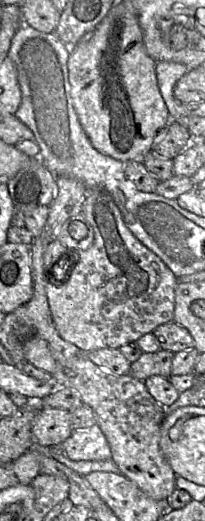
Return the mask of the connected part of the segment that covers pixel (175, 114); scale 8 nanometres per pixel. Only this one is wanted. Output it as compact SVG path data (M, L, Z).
M162 61L156 65L158 86L168 108L171 121L176 121L187 128L189 117L181 116L181 106L174 97L174 88L178 80L188 71L189 69L181 63Z

